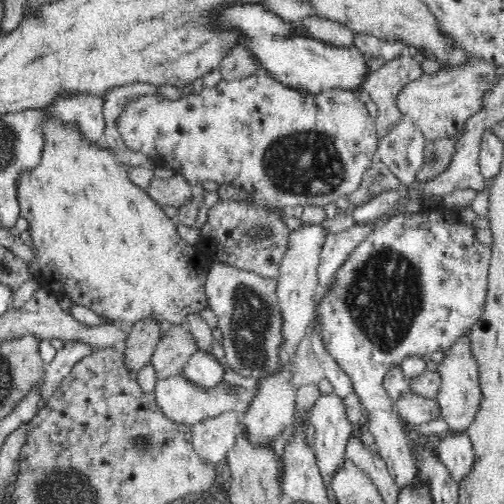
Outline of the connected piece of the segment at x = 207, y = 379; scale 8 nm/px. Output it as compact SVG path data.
M198 349L186 361L181 374L200 389L212 389L223 382L224 367L210 352Z

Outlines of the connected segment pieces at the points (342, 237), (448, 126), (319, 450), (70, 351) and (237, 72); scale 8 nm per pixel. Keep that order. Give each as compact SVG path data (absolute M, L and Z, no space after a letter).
M380 217L379 221L372 224L354 224L347 231L328 235L328 239L320 250L318 268L316 268L318 286L328 286L349 254L376 225L382 222L384 220Z
M470 58L464 65L452 68L442 68L436 74L424 73L419 79L406 83L395 96L395 104L403 116L407 116L417 126L417 129L428 139L454 137L475 112L483 107L483 98L499 81L502 70L481 59Z
M334 392L322 394L316 404L312 406L310 423L316 429L316 435L313 441L313 452L317 459L317 468L321 473L321 478L326 486L332 484L332 479L338 473L338 470L345 462L345 448L349 439L352 437L353 424L348 422L346 416L346 406L343 399Z
M81 340L65 342L64 346L57 351L53 360L46 364L45 375L40 385L40 397L42 402L50 399L54 392L60 387L60 382L72 370L72 367L85 356L96 351Z
M238 44L228 56L222 58L219 70L222 80L227 81L261 73L261 65L245 44Z

